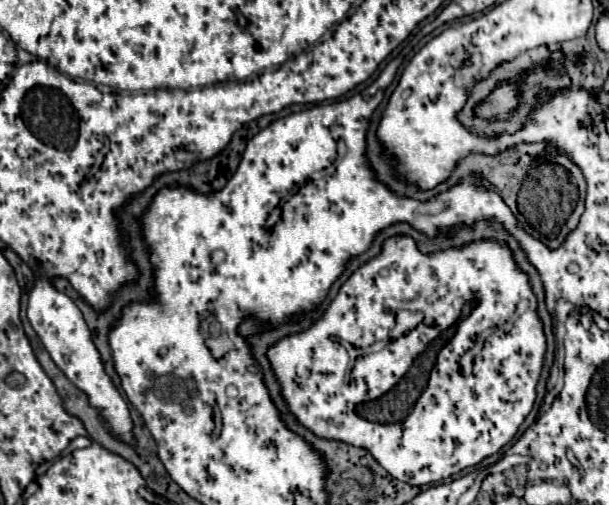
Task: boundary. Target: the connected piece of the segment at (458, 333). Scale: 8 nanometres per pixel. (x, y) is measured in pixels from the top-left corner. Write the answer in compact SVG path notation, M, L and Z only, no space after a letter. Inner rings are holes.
M391 236L385 238L377 258L365 262L343 282L329 308L311 328L281 338L268 350L267 357L281 386L281 394L301 426L319 437L365 448L393 478L412 486L423 486L475 466L511 442L533 408L545 350L547 340L537 314L537 296L529 284L529 276L517 268L507 244L499 240L473 240L463 248L447 248L427 256L419 252L411 236ZM397 310L420 310L424 319L432 324L391 340L377 354L357 356L347 380L349 352L339 340L359 348L371 346L375 336L389 334ZM487 328L495 330L475 358L473 372L463 376L459 358L475 346L479 334ZM297 386L307 386L307 398ZM405 404L413 404L415 408L409 410Z

